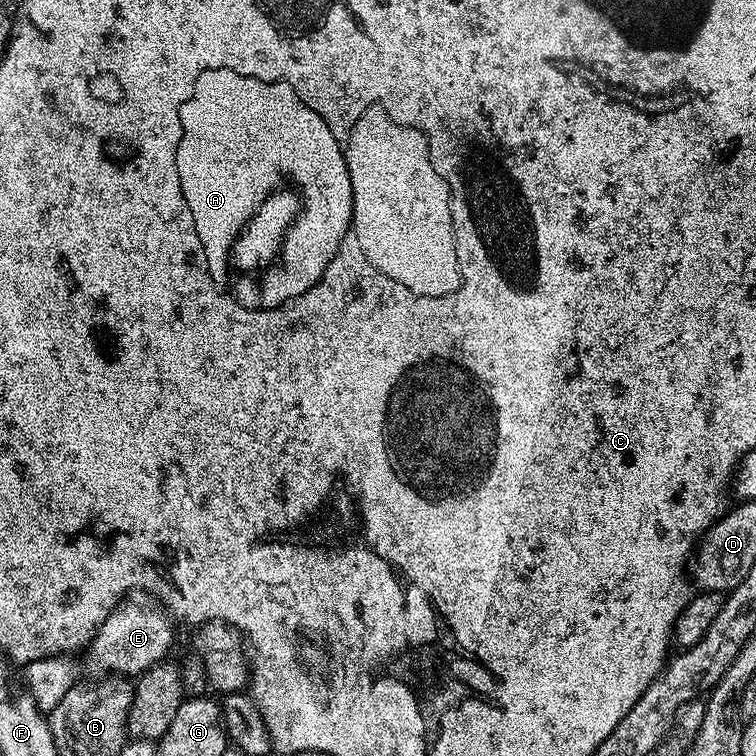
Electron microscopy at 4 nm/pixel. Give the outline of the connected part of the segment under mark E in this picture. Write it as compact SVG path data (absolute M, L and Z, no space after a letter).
M128 598L121 602L108 615L102 627L96 629L96 635L93 636L86 650L86 653L88 652L88 672L92 675L89 677L103 678L109 674L115 674L136 678L148 668L153 668L156 664L161 663L167 657L164 655L171 650L172 639L176 636L175 630L172 629L173 617L155 599L152 599L153 601L132 599L136 598Z

